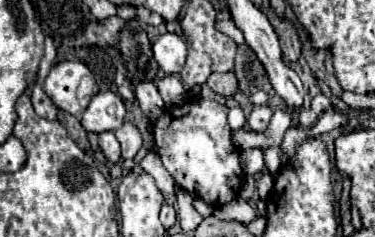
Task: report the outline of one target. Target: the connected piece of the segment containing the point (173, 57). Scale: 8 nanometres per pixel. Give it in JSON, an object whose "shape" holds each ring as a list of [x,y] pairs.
{"shape":[[[162,34],[156,44],[152,46],[154,60],[158,62],[164,74],[180,74],[186,62],[186,44],[180,40],[178,34]]]}

